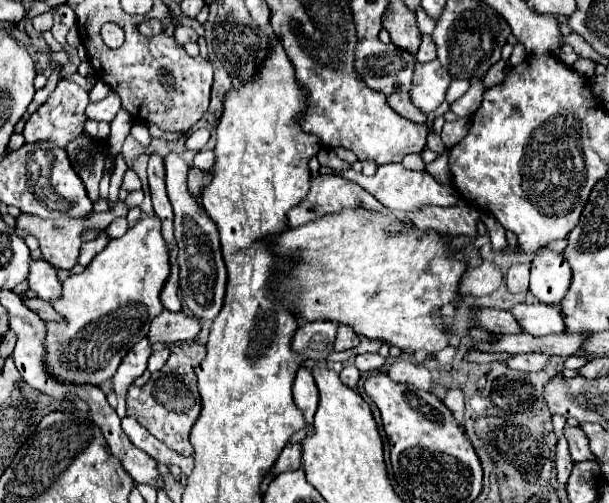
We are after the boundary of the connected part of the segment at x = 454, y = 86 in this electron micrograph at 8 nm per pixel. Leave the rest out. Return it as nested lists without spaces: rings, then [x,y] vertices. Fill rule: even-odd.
[[[453,79],[449,91],[447,91],[447,101],[453,103],[457,101],[461,95],[465,95],[465,91],[469,89],[469,81],[467,79]]]

